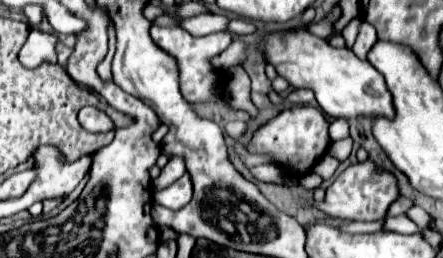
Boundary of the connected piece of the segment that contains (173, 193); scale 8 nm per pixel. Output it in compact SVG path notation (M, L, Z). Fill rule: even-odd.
M183 174L171 186L155 192L155 202L161 204L161 206L165 206L165 208L169 208L169 210L179 210L185 204L189 204L191 192L193 192L191 178L189 178L189 174Z

